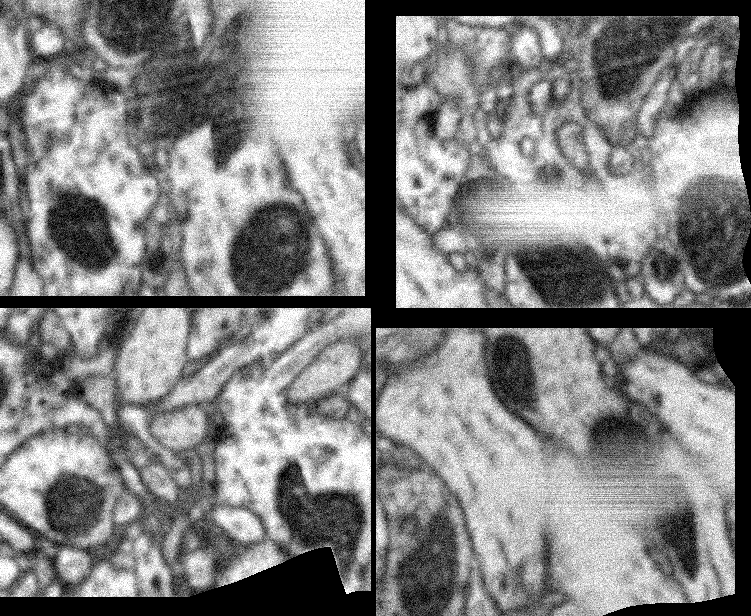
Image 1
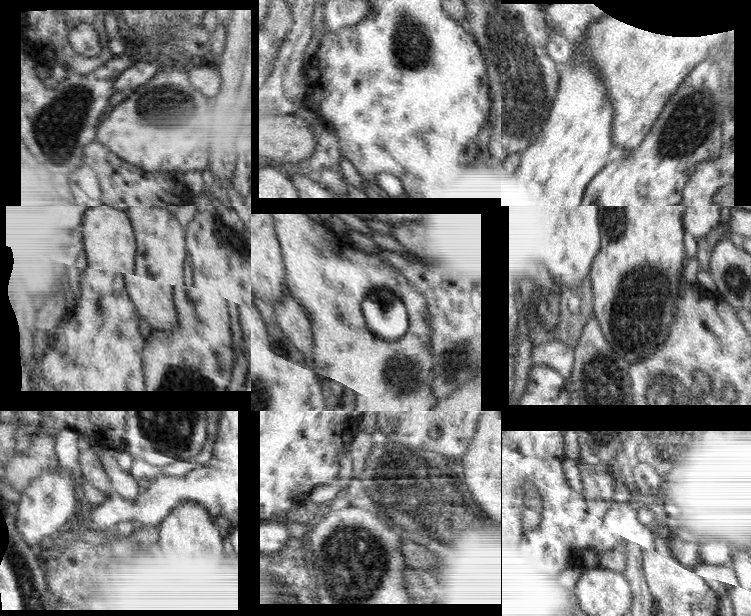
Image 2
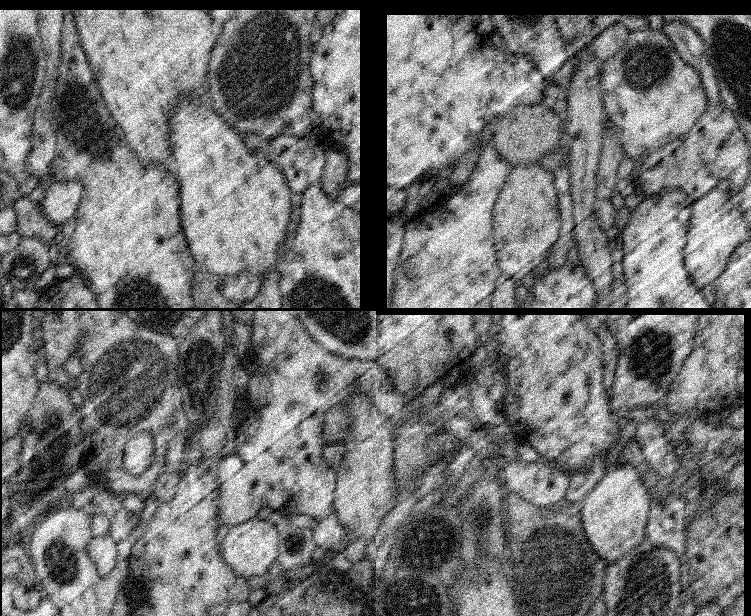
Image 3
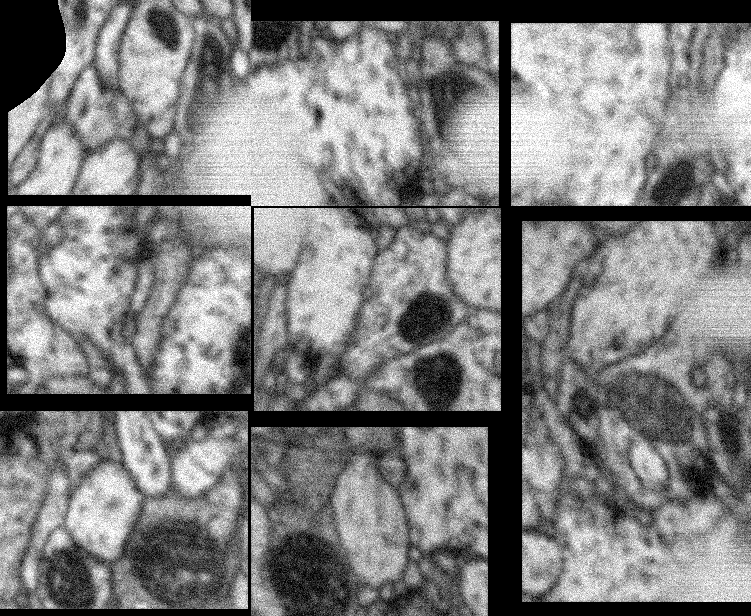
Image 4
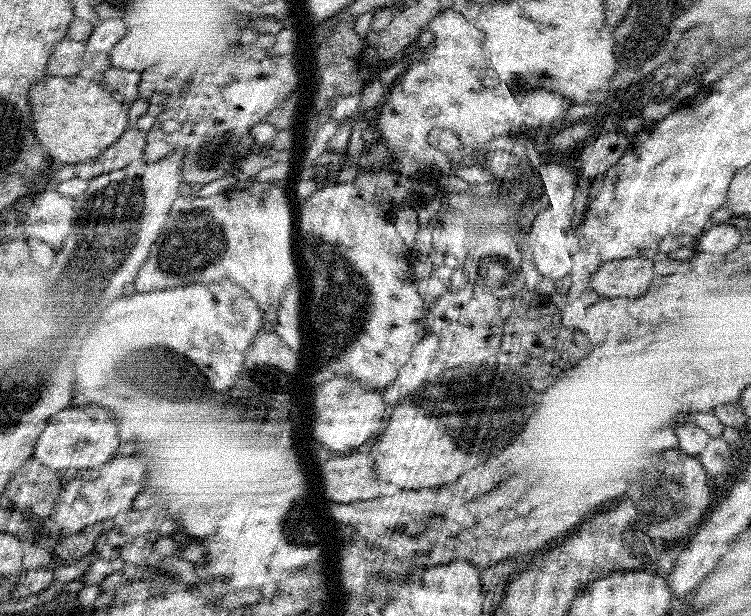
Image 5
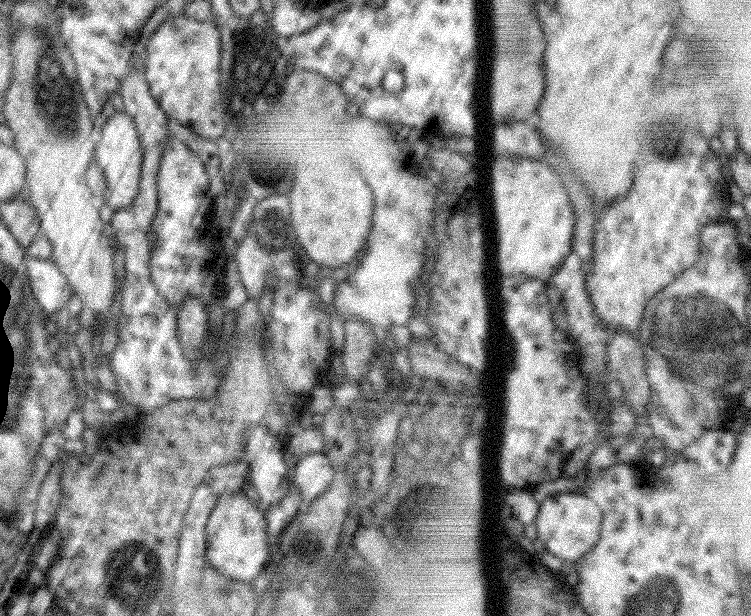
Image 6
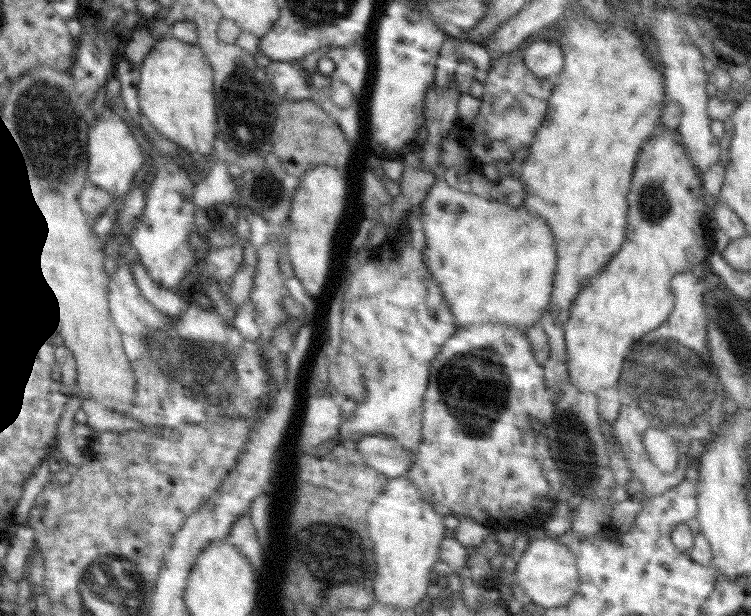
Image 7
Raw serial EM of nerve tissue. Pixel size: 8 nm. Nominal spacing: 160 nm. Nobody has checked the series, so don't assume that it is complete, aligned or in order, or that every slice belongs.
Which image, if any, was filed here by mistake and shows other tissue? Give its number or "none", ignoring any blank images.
5

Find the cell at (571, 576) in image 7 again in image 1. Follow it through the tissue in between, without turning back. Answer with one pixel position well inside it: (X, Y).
(414, 34)

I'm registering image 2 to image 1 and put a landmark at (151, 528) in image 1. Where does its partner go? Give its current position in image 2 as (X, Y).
(244, 61)

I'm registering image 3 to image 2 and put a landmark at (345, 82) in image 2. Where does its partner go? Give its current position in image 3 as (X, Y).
(463, 73)

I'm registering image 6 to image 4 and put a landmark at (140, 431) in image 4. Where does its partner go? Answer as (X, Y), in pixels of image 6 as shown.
(253, 435)

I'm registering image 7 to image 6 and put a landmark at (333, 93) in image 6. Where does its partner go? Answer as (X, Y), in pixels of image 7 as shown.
(331, 122)

